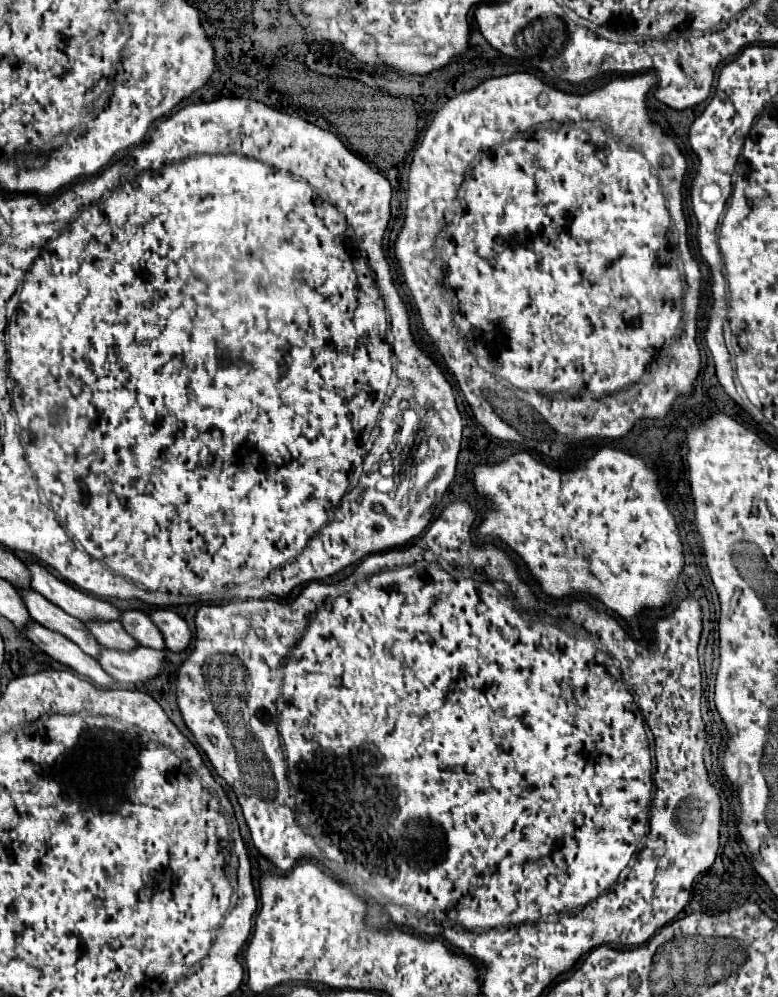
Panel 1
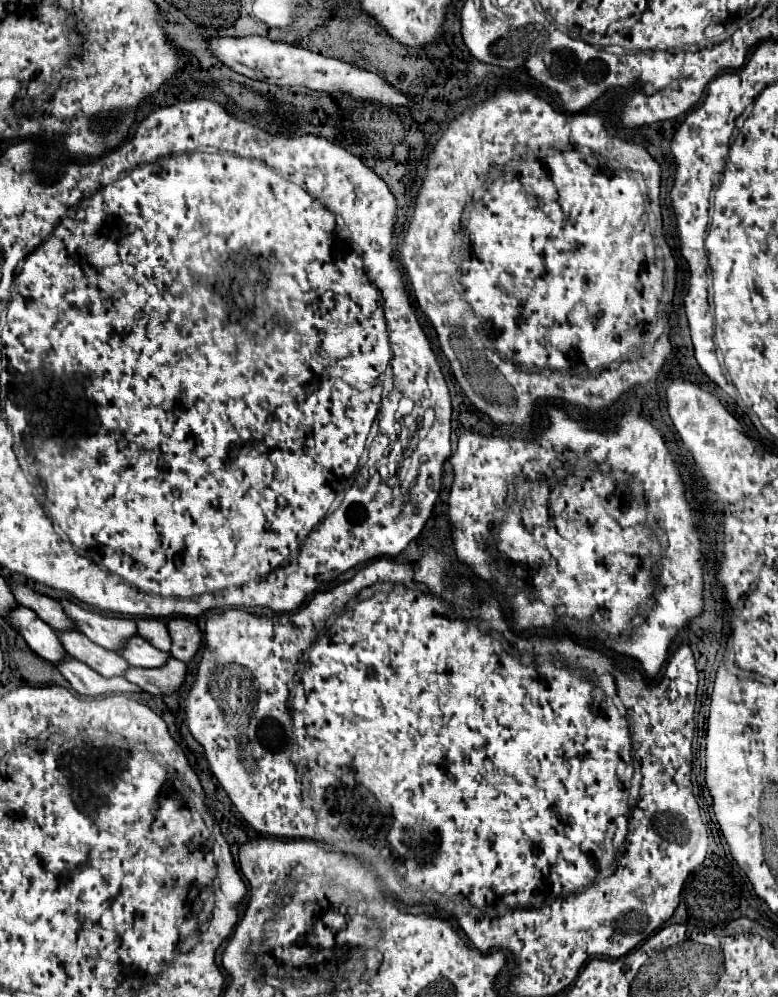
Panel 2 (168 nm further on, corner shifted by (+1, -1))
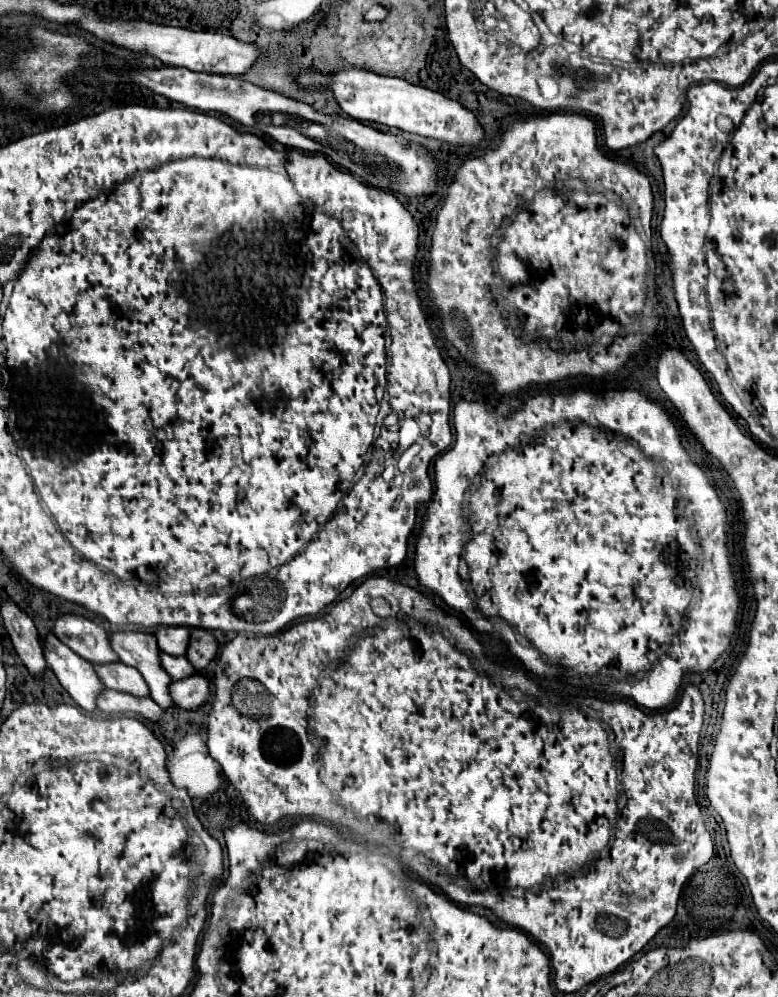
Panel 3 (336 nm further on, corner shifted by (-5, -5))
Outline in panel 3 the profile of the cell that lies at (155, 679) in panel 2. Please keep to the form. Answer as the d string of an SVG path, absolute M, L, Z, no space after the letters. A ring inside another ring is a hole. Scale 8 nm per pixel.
M203 675L173 681L169 691L181 709L199 709L209 701L209 683Z

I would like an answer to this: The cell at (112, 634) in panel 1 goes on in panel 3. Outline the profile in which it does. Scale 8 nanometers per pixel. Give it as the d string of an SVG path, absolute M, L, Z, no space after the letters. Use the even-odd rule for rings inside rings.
M161 653L161 665L163 665L163 669L165 669L175 681L199 673L185 657L173 657L173 655L167 655L167 653Z

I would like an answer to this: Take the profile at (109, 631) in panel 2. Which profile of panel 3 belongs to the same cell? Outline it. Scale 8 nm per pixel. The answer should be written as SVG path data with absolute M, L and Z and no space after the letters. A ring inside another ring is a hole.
M113 633L111 647L119 655L121 663L135 667L143 675L145 683L151 689L151 697L159 707L163 709L175 707L169 695L169 683L173 683L173 679L159 665L161 659L157 659L159 647L157 647L155 635L151 633L147 635L145 633Z

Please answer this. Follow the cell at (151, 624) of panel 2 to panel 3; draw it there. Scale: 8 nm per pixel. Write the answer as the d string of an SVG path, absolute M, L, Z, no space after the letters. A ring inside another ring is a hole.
M161 627L157 631L159 649L169 655L185 655L189 647L189 629L187 627Z

